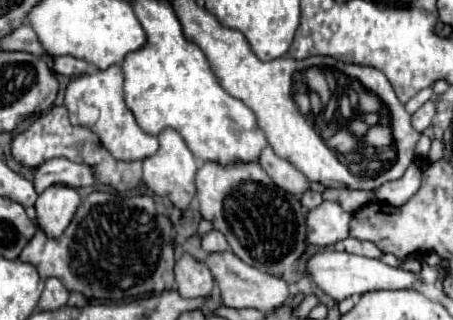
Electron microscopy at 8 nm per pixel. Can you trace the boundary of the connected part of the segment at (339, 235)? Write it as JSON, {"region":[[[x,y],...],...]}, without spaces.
{"region":[[[324,200],[306,216],[308,242],[320,248],[328,248],[346,240],[350,236],[350,218],[352,214],[344,212],[340,204]]]}

